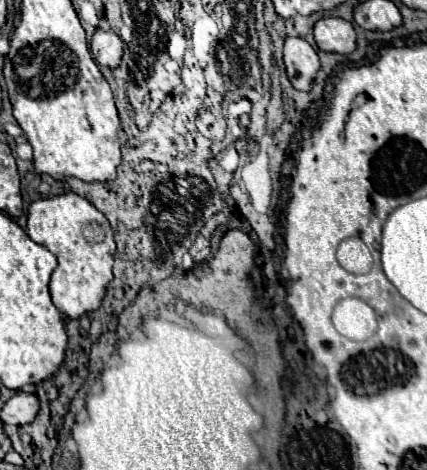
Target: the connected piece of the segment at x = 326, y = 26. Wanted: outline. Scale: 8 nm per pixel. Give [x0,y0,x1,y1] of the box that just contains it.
[314,18,356,54]

